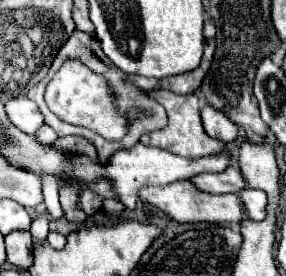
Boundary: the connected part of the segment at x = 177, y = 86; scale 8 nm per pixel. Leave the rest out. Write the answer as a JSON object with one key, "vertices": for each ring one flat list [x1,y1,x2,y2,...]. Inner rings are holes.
{"vertices":[[208,42,204,46,204,58,200,62,200,66,196,70,192,70,192,74,176,74,176,78,162,78,160,80,160,86,170,90,170,92,176,92,176,94,190,94,190,92,196,92,204,74,208,72,210,68,210,62,212,62,212,54,214,54,214,42]]}

